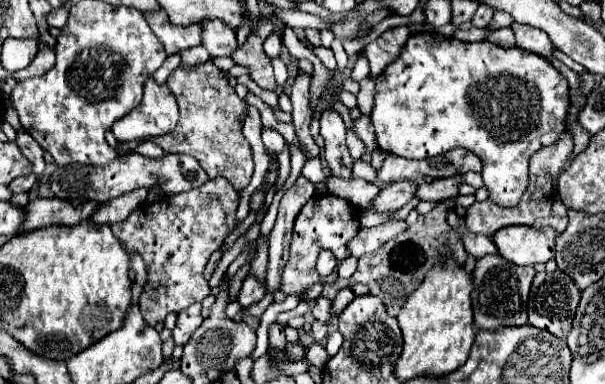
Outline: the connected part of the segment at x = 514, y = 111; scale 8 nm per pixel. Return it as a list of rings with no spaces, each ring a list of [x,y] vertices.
[[[424,31],[424,33],[416,33],[410,35],[410,39],[406,41],[402,53],[398,55],[398,59],[394,63],[390,63],[376,79],[376,97],[374,97],[374,109],[370,113],[374,131],[376,131],[376,141],[378,147],[384,153],[392,153],[404,159],[428,159],[428,157],[436,157],[436,155],[444,155],[452,149],[468,149],[474,155],[480,157],[482,165],[484,165],[484,187],[488,191],[488,199],[500,207],[514,207],[518,205],[520,197],[524,195],[526,187],[528,187],[528,161],[530,157],[540,151],[542,147],[552,145],[560,133],[564,131],[564,123],[566,123],[566,115],[568,115],[568,107],[570,107],[570,95],[568,95],[568,81],[560,75],[560,71],[556,71],[552,67],[552,63],[536,53],[524,51],[520,47],[498,47],[494,43],[488,41],[480,41],[480,43],[464,43],[458,39],[442,39],[442,37],[434,37],[436,33]]]

